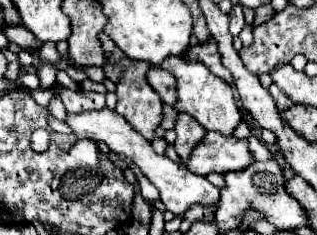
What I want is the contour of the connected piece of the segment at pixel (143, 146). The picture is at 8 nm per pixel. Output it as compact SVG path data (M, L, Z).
M103 107L99 111L85 111L85 113L79 113L79 115L67 113L65 123L73 129L73 133L79 139L103 141L105 145L109 145L109 149L113 153L123 153L127 159L131 159L141 169L141 173L159 189L165 209L175 213L175 215L183 215L193 203L209 205L209 203L215 203L219 199L219 189L215 185L211 185L205 177L191 173L181 163L175 163L165 155L155 155L151 143L147 139L143 139L143 135L133 131L133 127L123 117L119 117L115 111L111 111L107 107Z

